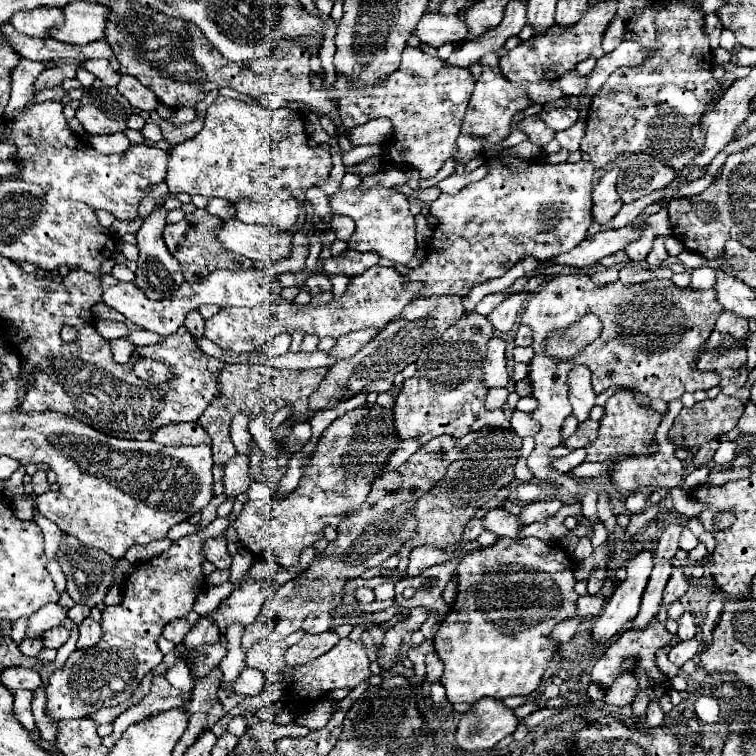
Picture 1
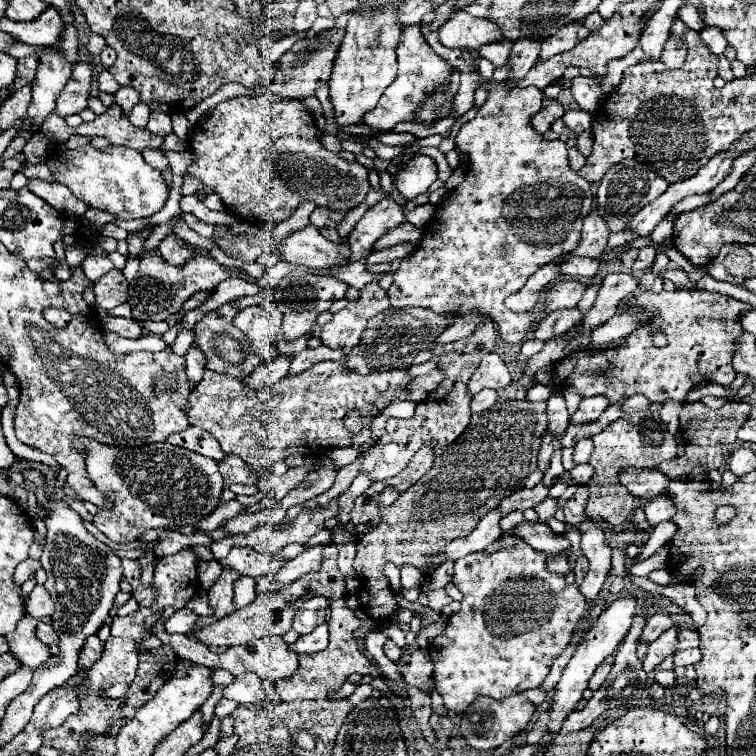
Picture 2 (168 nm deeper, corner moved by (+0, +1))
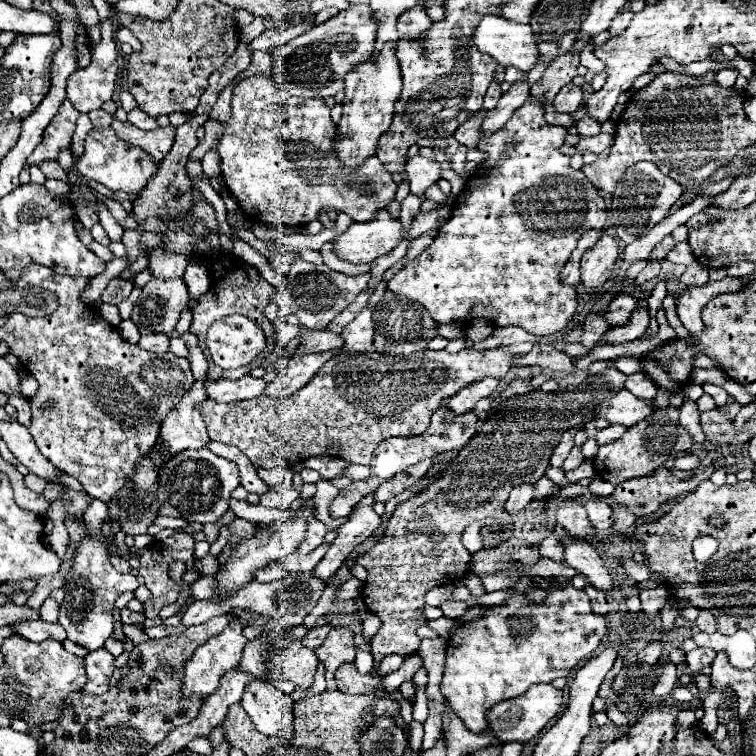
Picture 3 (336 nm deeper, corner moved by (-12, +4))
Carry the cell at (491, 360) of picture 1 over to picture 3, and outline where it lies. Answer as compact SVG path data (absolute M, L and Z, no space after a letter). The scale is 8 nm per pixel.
M482 378L478 382L472 382L468 386L464 386L458 394L452 396L452 400L448 402L448 408L456 414L464 414L464 412L470 412L474 410L476 402L480 398L486 398L490 394L494 394L496 386L498 386L498 378Z

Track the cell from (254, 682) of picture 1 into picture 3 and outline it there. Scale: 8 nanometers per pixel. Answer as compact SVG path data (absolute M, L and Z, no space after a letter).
M250 680L244 688L244 696L240 700L256 728L266 736L278 736L280 740L288 740L292 736L292 700L288 694L280 692L272 682L268 680Z

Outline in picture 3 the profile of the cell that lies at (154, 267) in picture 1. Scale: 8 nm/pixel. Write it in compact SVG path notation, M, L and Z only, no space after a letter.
M152 278L142 288L142 296L136 300L132 320L136 322L142 334L170 334L180 318L180 312L188 306L188 302L190 294L184 278Z

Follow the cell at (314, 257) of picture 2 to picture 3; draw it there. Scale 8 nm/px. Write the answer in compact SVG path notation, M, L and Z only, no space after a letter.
M380 210L370 222L352 222L344 234L332 240L332 248L338 258L350 264L370 264L390 252L400 236L400 220L394 222L386 210Z

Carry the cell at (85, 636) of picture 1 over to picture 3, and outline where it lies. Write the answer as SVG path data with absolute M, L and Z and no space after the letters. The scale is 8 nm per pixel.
M98 648L84 656L84 666L88 674L84 690L90 694L104 694L108 690L108 680L114 672L114 656L106 648Z

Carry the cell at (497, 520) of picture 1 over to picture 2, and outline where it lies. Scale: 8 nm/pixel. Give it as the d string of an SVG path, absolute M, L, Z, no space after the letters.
M538 521L538 523L520 523L516 525L518 535L536 551L544 551L546 555L560 555L564 551L568 551L572 545L564 535L554 533L546 523Z

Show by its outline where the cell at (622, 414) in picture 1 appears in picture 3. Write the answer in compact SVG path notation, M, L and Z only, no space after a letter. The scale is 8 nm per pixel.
M668 406L668 408L652 412L652 416L630 426L622 438L618 438L606 446L600 446L600 450L594 458L594 470L596 470L598 478L608 480L610 484L618 486L624 480L650 474L662 462L666 462L682 452L688 452L690 448L692 448L692 438L680 426L680 408Z

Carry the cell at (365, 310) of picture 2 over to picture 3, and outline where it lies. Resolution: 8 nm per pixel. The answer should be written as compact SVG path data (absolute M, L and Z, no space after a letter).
M366 306L342 332L344 346L342 350L348 354L364 354L372 346L372 312L374 308Z

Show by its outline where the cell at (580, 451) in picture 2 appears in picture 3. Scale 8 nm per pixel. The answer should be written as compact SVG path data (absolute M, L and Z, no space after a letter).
M610 424L608 428L604 428L604 430L600 430L600 432L596 434L596 442L598 442L598 446L604 446L604 444L608 444L608 442L612 442L612 440L620 438L620 436L622 436L622 432L624 432L624 426Z

